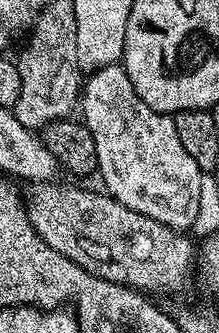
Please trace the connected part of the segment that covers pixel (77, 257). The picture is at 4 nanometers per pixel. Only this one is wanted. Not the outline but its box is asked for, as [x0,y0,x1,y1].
[24,182,196,297]

